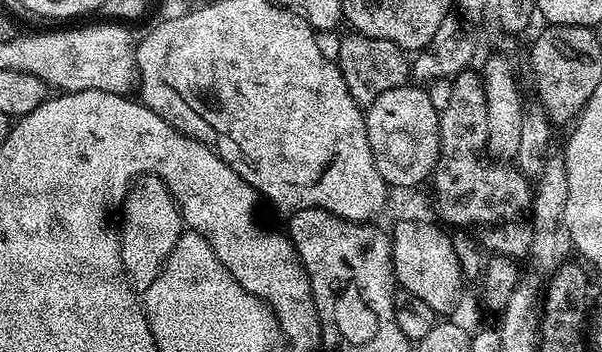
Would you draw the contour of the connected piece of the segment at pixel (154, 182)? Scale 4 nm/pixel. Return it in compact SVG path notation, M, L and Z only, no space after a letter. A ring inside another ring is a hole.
M156 174L137 178L120 209L120 250L123 261L128 265L133 282L141 283L141 288L145 290L154 283L170 251L176 249L178 238L185 232L186 222L168 185Z

